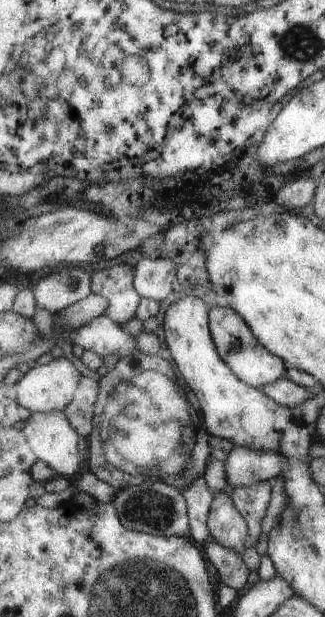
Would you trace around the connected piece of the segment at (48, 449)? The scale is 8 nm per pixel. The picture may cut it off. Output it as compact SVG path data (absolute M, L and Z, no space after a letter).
M64 411L30 412L23 431L37 458L48 464L54 472L62 477L72 478L80 470L83 458L80 458L80 448L78 448L79 434Z

